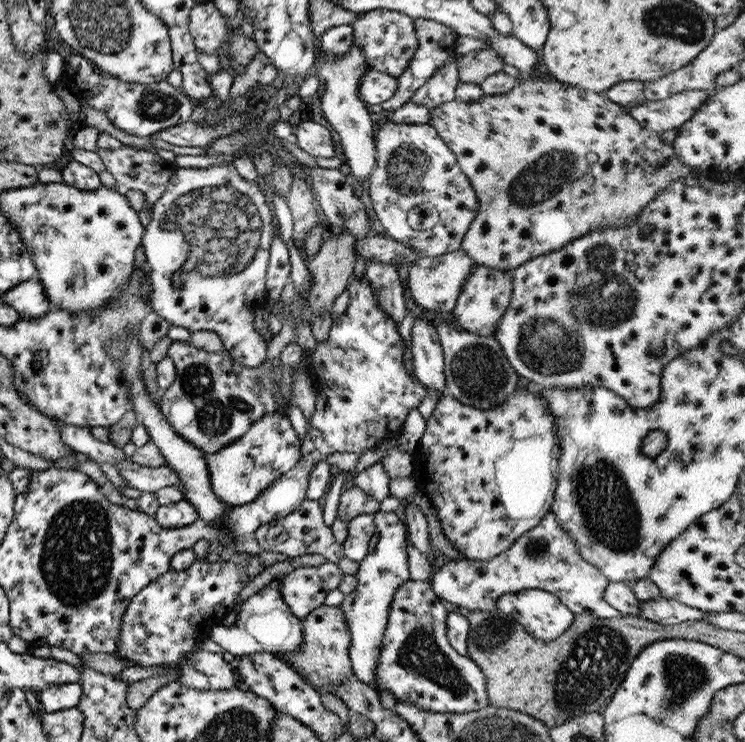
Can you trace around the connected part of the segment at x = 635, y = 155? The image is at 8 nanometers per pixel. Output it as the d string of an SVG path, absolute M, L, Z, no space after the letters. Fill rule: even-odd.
M519 74L515 79L515 85L503 94L483 95L482 98L471 102L463 102L453 98L439 106L434 106L429 111L429 118L426 123L435 128L436 136L441 138L447 148L454 154L459 169L467 177L469 185L471 185L471 189L473 189L477 197L478 209L475 218L471 220L467 232L463 234L459 249L477 265L493 268L493 270L510 272L517 266L521 266L523 262L531 260L531 258L555 252L555 250L567 246L569 241L581 238L581 236L585 236L585 234L589 234L593 230L599 230L599 228L605 228L605 230L607 228L629 228L637 220L643 206L647 206L671 182L695 176L697 172L701 171L696 167L685 165L683 161L679 161L677 153L673 151L672 144L664 142L660 138L660 134L656 134L655 131L651 131L647 127L643 127L641 123L637 123L629 115L629 112L623 111L621 106L611 102L605 94L580 89L556 81L549 76L542 79L542 76L528 77ZM539 212L543 212L543 224L531 224L531 216L539 214Z

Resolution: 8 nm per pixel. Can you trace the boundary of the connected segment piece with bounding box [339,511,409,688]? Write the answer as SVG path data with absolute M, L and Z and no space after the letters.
M375 512L374 526L377 532L377 544L372 554L368 554L358 564L354 574L356 586L354 590L345 594L341 601L341 613L345 616L347 631L349 632L349 662L353 675L365 685L373 688L375 677L375 663L377 653L381 647L381 637L386 630L389 603L395 590L409 579L407 570L407 554L405 553L405 540L407 532L404 528L400 512Z

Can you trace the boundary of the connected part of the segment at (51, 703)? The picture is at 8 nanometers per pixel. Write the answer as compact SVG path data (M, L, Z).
M79 683L55 684L45 690L37 692L37 700L41 711L57 712L77 706L81 698L81 686Z

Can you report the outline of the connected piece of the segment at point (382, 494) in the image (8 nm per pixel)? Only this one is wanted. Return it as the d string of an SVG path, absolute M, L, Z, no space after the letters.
M379 462L367 466L361 472L351 472L347 484L352 484L363 493L370 495L371 499L383 501L388 496L389 478Z

